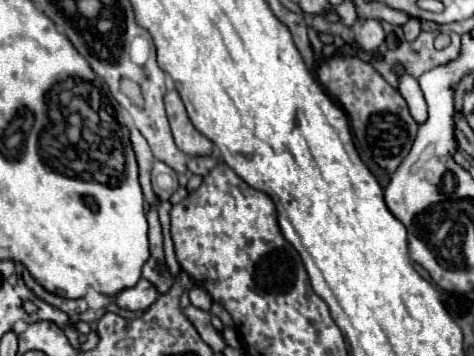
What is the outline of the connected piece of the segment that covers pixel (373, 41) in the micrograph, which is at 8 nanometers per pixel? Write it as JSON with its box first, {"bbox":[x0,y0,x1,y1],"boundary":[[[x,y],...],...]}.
{"bbox":[352,19,384,51],"boundary":[[[358,19],[352,27],[354,39],[366,49],[366,51],[376,51],[382,41],[384,41],[384,29],[380,21],[376,19]]]}

